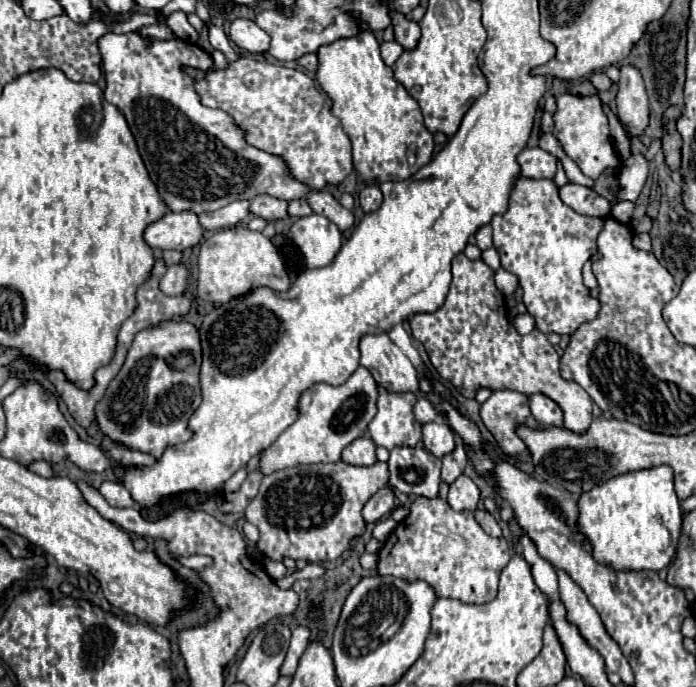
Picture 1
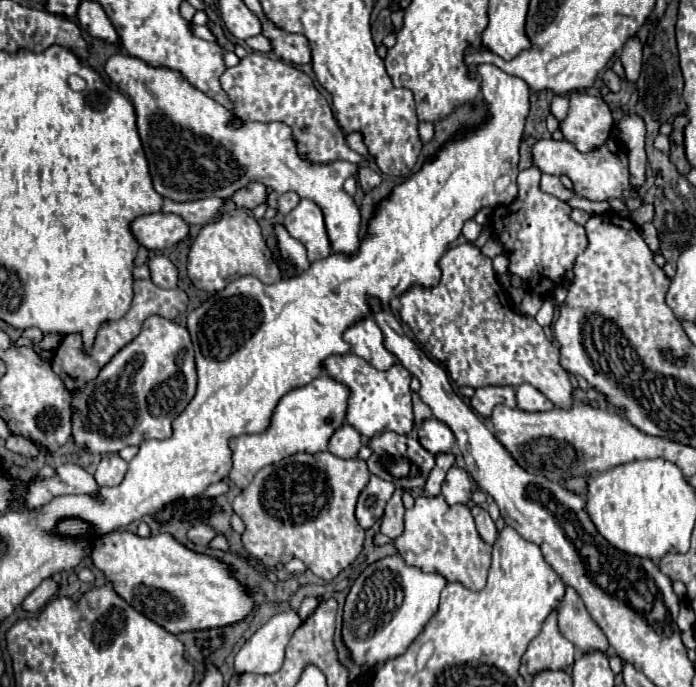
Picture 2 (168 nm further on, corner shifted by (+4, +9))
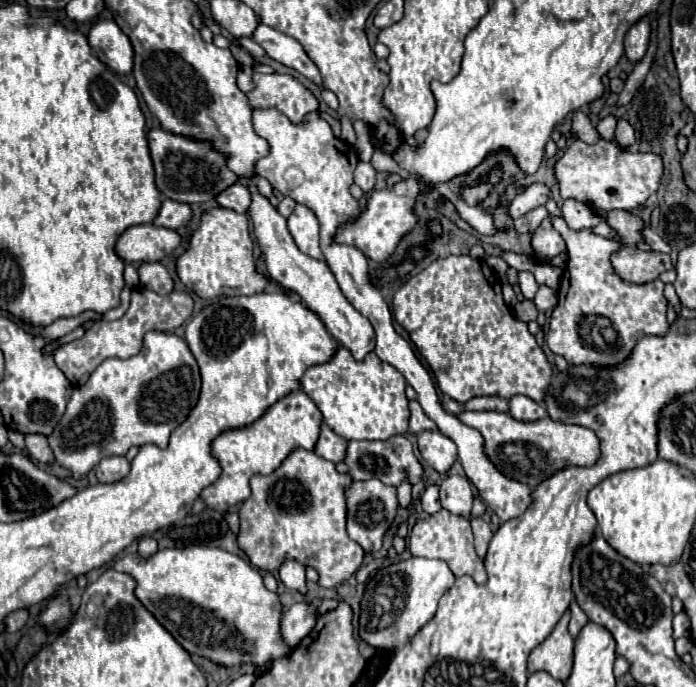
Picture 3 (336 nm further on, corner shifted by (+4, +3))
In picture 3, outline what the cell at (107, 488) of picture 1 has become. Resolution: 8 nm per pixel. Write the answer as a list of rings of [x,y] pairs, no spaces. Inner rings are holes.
[[[112,455],[112,457],[104,457],[94,471],[96,471],[98,483],[116,483],[130,473],[130,463],[126,461],[126,457]]]

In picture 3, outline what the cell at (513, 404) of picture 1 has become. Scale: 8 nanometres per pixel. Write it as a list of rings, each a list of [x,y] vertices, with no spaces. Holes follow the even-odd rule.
[[[474,397],[464,403],[466,411],[508,411],[508,401],[502,397]]]

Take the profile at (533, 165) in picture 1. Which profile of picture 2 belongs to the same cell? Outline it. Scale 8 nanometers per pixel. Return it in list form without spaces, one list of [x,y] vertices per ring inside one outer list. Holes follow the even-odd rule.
[[[608,139],[600,145],[600,149],[592,149],[588,153],[580,153],[572,143],[568,141],[538,141],[532,149],[534,155],[534,165],[542,173],[550,175],[568,175],[576,187],[576,195],[590,199],[590,201],[608,201],[614,197],[620,199],[630,199],[636,197],[638,191],[632,189],[630,185],[630,171],[628,171],[628,157],[626,157],[626,147],[618,139]]]

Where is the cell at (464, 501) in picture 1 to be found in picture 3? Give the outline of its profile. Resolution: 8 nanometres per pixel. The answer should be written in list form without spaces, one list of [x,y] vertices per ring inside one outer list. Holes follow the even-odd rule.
[[[448,475],[440,483],[440,503],[444,509],[448,509],[454,515],[470,517],[472,509],[472,487],[470,481],[462,475]]]

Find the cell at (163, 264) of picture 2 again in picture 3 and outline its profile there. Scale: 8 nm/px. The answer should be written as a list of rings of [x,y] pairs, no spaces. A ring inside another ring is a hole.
[[[144,263],[144,265],[140,265],[138,275],[140,275],[140,285],[142,287],[152,289],[152,291],[156,291],[160,295],[168,295],[174,289],[174,281],[172,281],[170,273],[160,263]]]

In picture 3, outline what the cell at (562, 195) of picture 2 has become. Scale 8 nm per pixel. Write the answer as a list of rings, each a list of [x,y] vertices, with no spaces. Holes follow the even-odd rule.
[[[532,183],[522,195],[518,195],[512,205],[510,205],[510,215],[516,219],[516,217],[522,217],[524,213],[540,207],[540,205],[546,205],[546,201],[552,199],[552,189],[544,183]]]

